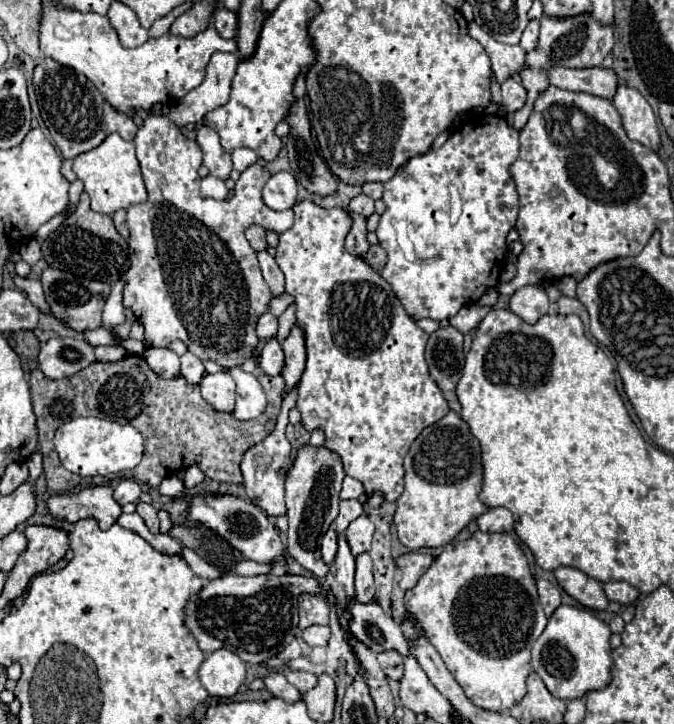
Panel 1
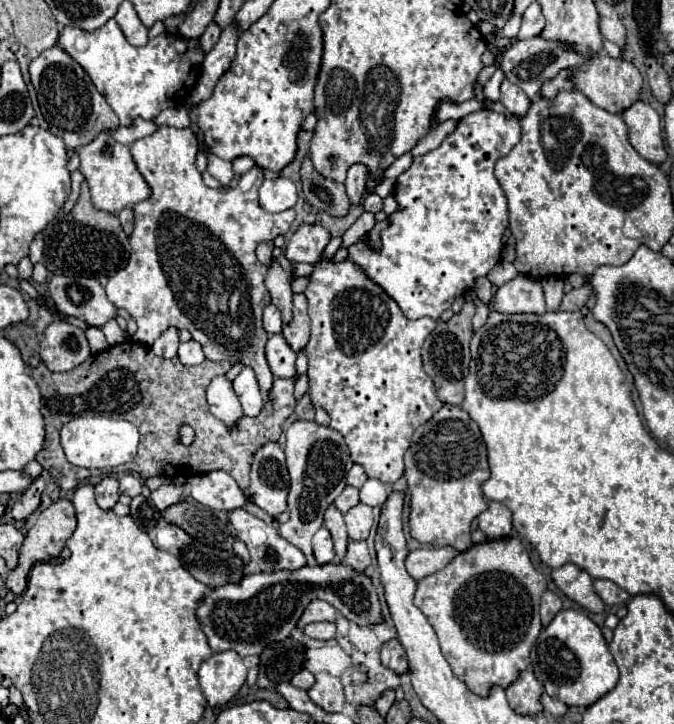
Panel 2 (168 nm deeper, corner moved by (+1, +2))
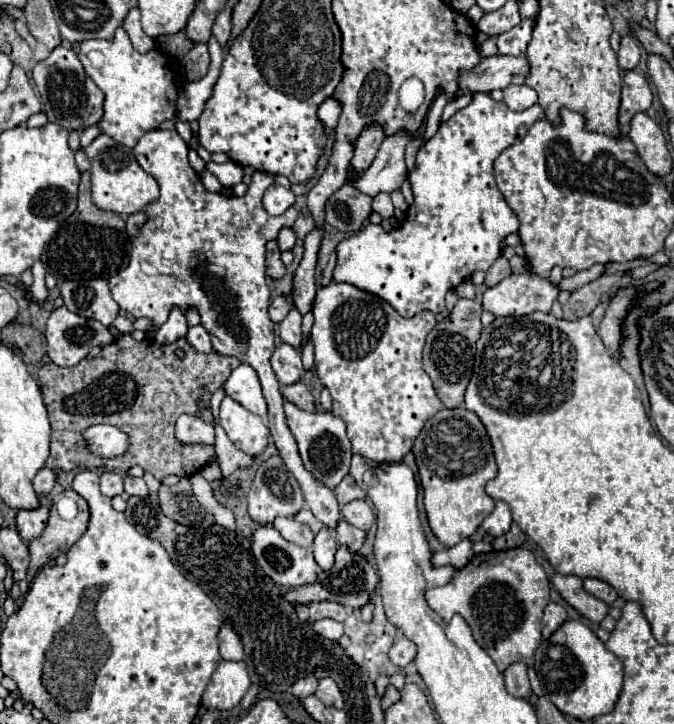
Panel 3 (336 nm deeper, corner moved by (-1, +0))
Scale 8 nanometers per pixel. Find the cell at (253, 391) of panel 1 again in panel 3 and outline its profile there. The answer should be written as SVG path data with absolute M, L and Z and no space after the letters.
M240 363L230 377L224 381L224 393L244 405L248 411L266 417L266 399L262 395L262 387L256 371L248 363Z

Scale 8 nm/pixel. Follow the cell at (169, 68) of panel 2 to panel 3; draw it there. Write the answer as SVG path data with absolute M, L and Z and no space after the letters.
M118 27L112 41L90 39L80 43L78 57L88 77L104 93L104 115L98 121L98 127L118 143L134 147L144 133L158 129L162 121L176 117L178 89L174 85L174 71L170 71L166 57L158 49L138 53L126 31Z

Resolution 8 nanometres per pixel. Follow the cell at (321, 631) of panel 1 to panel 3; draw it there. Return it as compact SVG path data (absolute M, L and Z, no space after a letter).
M320 619L320 621L316 621L312 627L314 627L314 631L318 631L318 635L322 635L322 637L326 637L326 639L338 641L338 639L344 635L342 623L338 623L338 621L334 621L334 619Z

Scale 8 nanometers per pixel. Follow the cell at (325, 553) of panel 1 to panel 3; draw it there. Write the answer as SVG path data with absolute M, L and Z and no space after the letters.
M322 527L320 533L318 533L316 539L314 539L312 551L314 551L316 563L318 563L324 571L328 571L328 569L334 565L334 553L336 553L336 549L338 549L338 543L336 543L332 531L330 531L328 527Z

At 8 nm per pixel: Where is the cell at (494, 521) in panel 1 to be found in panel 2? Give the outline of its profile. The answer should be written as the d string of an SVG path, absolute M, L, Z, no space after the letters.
M492 501L484 513L478 517L478 527L488 539L508 537L512 533L512 513L506 505Z

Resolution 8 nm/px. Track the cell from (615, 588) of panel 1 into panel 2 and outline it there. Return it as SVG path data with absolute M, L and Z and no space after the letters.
M596 579L596 581L594 581L594 589L596 589L596 593L602 597L602 601L608 603L608 605L626 603L626 601L630 599L630 595L628 595L624 589L620 589L616 583L612 583L612 581Z

